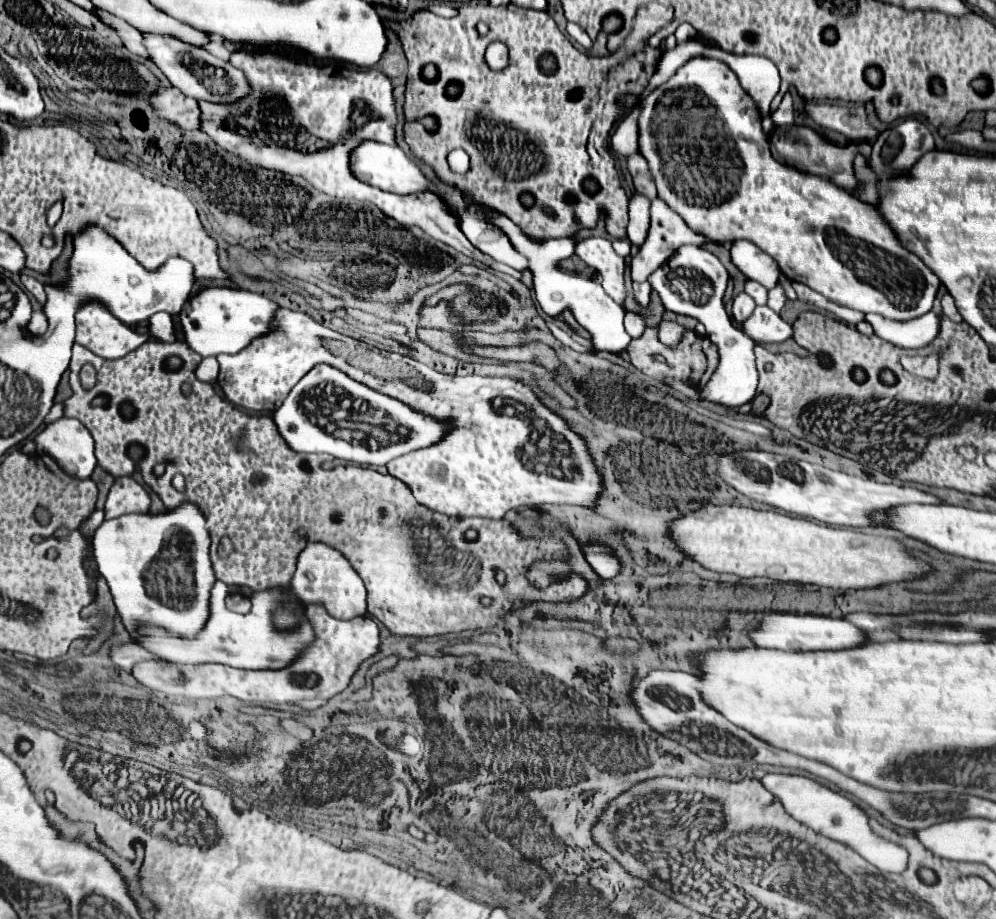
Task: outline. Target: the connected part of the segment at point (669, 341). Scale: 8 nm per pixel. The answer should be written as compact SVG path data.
M662 320L662 322L660 322L660 330L658 330L658 338L660 338L662 344L674 348L674 346L680 344L680 340L682 340L682 336L684 336L686 330L688 330L688 328L682 326L682 324L678 324L678 322Z

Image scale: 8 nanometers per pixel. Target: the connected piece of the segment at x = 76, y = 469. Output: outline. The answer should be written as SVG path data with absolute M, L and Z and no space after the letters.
M60 418L48 424L36 438L36 452L46 452L58 466L76 478L90 478L96 456L94 440L86 426L76 418Z

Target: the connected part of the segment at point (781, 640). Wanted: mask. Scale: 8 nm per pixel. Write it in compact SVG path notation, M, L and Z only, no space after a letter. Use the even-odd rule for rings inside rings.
M766 612L762 622L754 632L750 632L752 640L760 648L780 648L792 652L808 652L808 650L846 650L852 646L862 646L868 642L864 630L852 626L848 620L834 620L824 616L792 616L792 614L774 614Z

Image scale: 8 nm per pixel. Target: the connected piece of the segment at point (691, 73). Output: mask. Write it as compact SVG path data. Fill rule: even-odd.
M692 58L666 84L656 88L648 98L640 100L640 106L642 106L642 114L640 114L640 120L638 120L638 124L640 124L640 140L638 140L640 154L648 160L650 172L652 172L652 176L656 180L656 186L658 186L658 196L662 200L666 200L666 204L674 212L678 212L692 230L696 230L696 232L700 232L700 234L704 234L704 236L708 236L708 238L712 238L712 240L716 240L720 244L746 238L746 240L754 242L760 250L770 254L778 262L782 274L786 274L790 280L802 282L802 284L810 286L812 290L820 292L822 296L826 296L828 300L832 300L836 304L842 304L842 306L848 306L848 308L854 308L854 310L860 310L864 314L874 312L874 314L880 314L880 316L890 318L890 320L912 320L912 318L918 318L918 316L932 310L932 302L934 302L938 286L940 286L938 276L916 254L912 254L910 250L906 250L900 244L894 230L890 230L888 222L884 220L884 216L874 206L868 206L868 204L852 198L846 190L836 188L836 184L830 182L828 178L802 174L792 166L776 162L772 158L772 154L770 154L768 140L766 140L766 136L762 132L762 126L760 126L762 118L760 118L758 108L754 106L752 98L740 88L740 82L738 82L736 74L728 66L724 66L724 62L718 62L718 60L712 60L712 58Z

